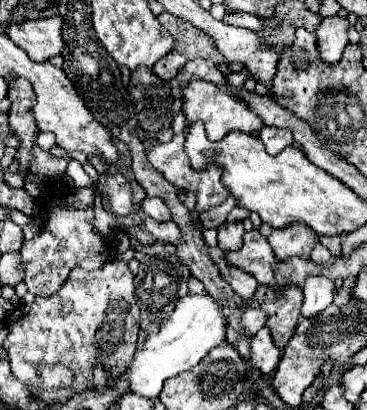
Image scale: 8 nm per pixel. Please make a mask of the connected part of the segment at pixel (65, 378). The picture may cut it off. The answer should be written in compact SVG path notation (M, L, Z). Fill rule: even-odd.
M59 364L59 366L43 366L39 368L41 376L41 388L55 388L55 386L71 386L71 368Z

